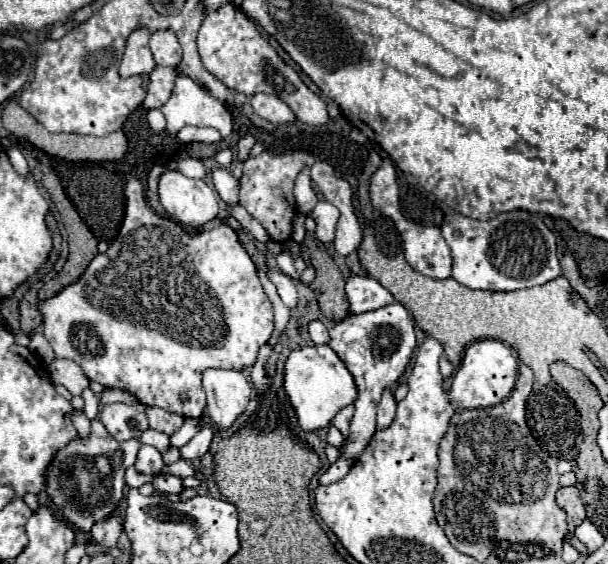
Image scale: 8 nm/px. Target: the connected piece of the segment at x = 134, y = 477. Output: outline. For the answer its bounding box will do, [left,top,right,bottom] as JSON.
[125,467,157,489]

